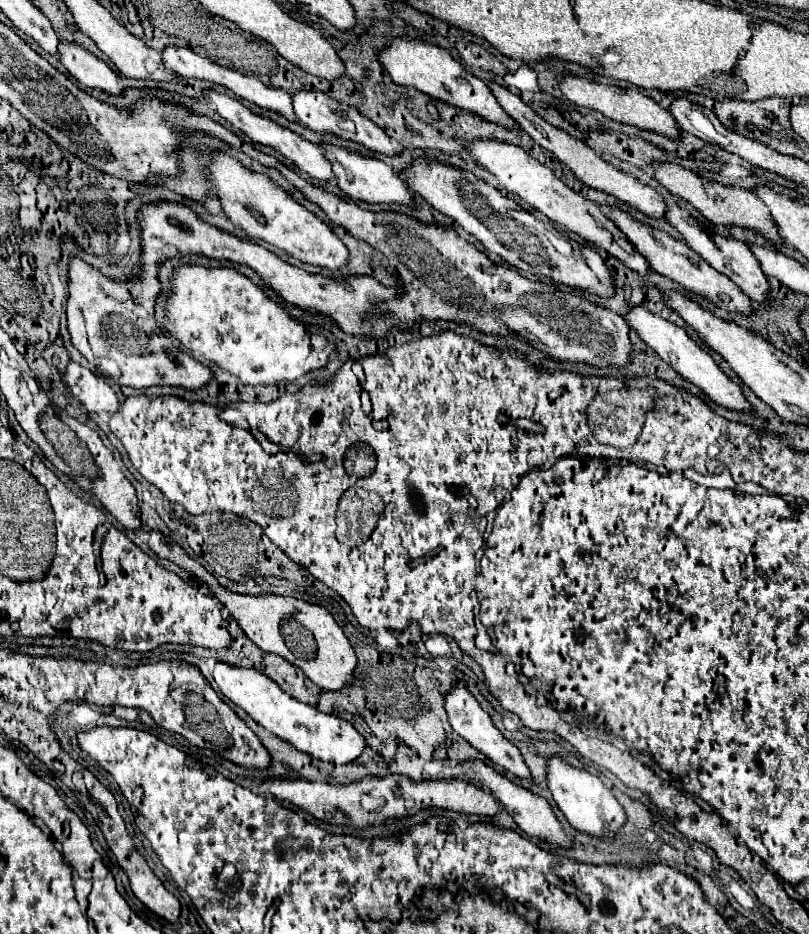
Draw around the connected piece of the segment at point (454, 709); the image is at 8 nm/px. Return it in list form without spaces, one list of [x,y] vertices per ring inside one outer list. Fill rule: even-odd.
[[[458,680],[456,684],[450,686],[450,690],[444,694],[444,702],[446,702],[446,714],[448,714],[448,722],[452,726],[452,730],[456,734],[460,734],[468,744],[472,744],[480,754],[484,754],[486,758],[490,758],[494,764],[502,766],[504,770],[520,776],[520,778],[528,778],[530,772],[520,756],[520,750],[516,746],[512,746],[502,734],[500,730],[492,724],[490,716],[482,710],[482,706],[478,704],[478,700],[468,692],[466,688],[466,682],[464,680]]]

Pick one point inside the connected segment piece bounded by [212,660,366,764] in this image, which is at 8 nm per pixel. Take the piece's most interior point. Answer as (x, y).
(324, 736)

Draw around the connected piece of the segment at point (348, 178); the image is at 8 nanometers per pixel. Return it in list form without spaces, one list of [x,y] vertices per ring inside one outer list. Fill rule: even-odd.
[[[318,144],[324,150],[324,156],[328,162],[332,162],[332,172],[336,174],[336,184],[352,198],[352,200],[364,200],[364,202],[398,202],[398,204],[412,204],[414,194],[404,186],[404,180],[398,176],[398,172],[372,158],[372,156],[362,156],[360,152],[352,152],[348,148],[336,146],[336,144]]]

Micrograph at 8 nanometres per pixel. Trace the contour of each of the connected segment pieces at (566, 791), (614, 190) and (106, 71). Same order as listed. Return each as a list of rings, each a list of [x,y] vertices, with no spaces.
[[[556,754],[546,756],[544,760],[546,760],[548,790],[554,798],[554,802],[558,804],[558,808],[564,812],[564,816],[576,830],[588,832],[598,838],[610,838],[612,834],[620,832],[620,828],[626,822],[624,808],[616,802],[612,792],[602,784],[602,780],[598,776],[588,774],[588,770],[570,766],[564,758],[560,758]]]
[[[488,82],[488,86],[492,86],[492,92],[496,94],[496,100],[500,102],[502,110],[504,110],[534,142],[538,142],[542,148],[550,150],[560,162],[564,162],[564,164],[576,174],[576,178],[578,178],[580,182],[584,182],[586,186],[590,186],[590,188],[594,188],[594,190],[608,192],[608,194],[616,196],[618,200],[630,204],[632,208],[636,208],[636,210],[640,210],[640,212],[644,212],[644,214],[648,214],[648,216],[654,216],[654,218],[662,218],[662,216],[664,216],[664,202],[662,202],[662,196],[660,196],[656,190],[652,190],[650,186],[642,184],[642,182],[636,180],[634,176],[628,176],[628,174],[624,174],[622,170],[610,166],[608,162],[604,162],[590,146],[586,146],[582,140],[574,138],[574,136],[568,134],[566,130],[548,124],[548,122],[546,122],[542,116],[538,116],[528,104],[524,104],[520,96],[512,94],[508,88],[504,88],[504,86],[496,84],[496,82]]]
[[[58,40],[58,58],[66,66],[66,70],[84,86],[100,88],[108,94],[120,94],[122,86],[118,84],[118,76],[114,70],[94,56],[90,50],[76,42]]]

